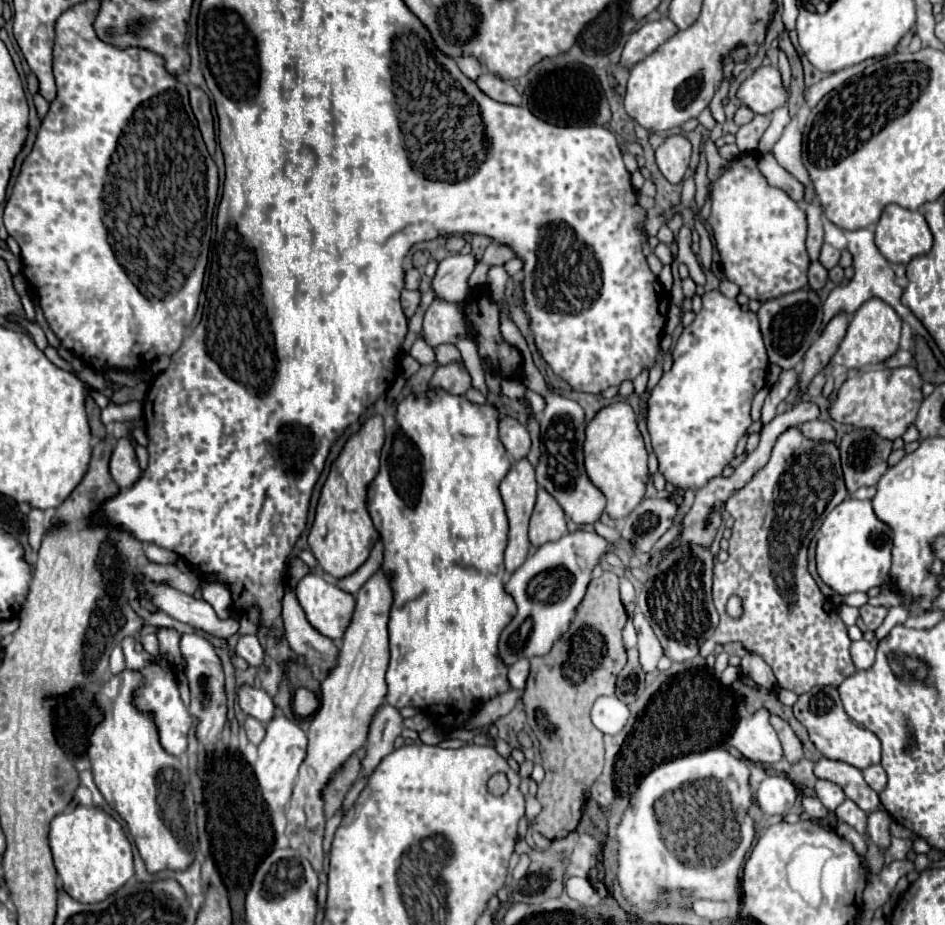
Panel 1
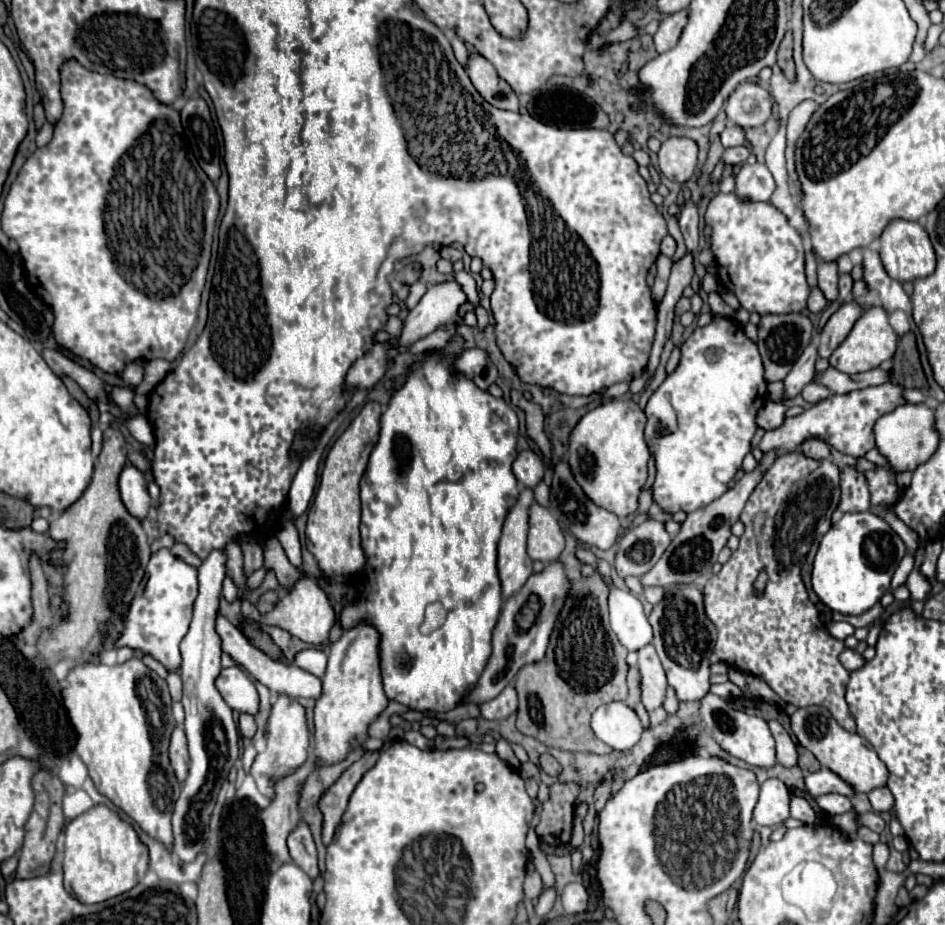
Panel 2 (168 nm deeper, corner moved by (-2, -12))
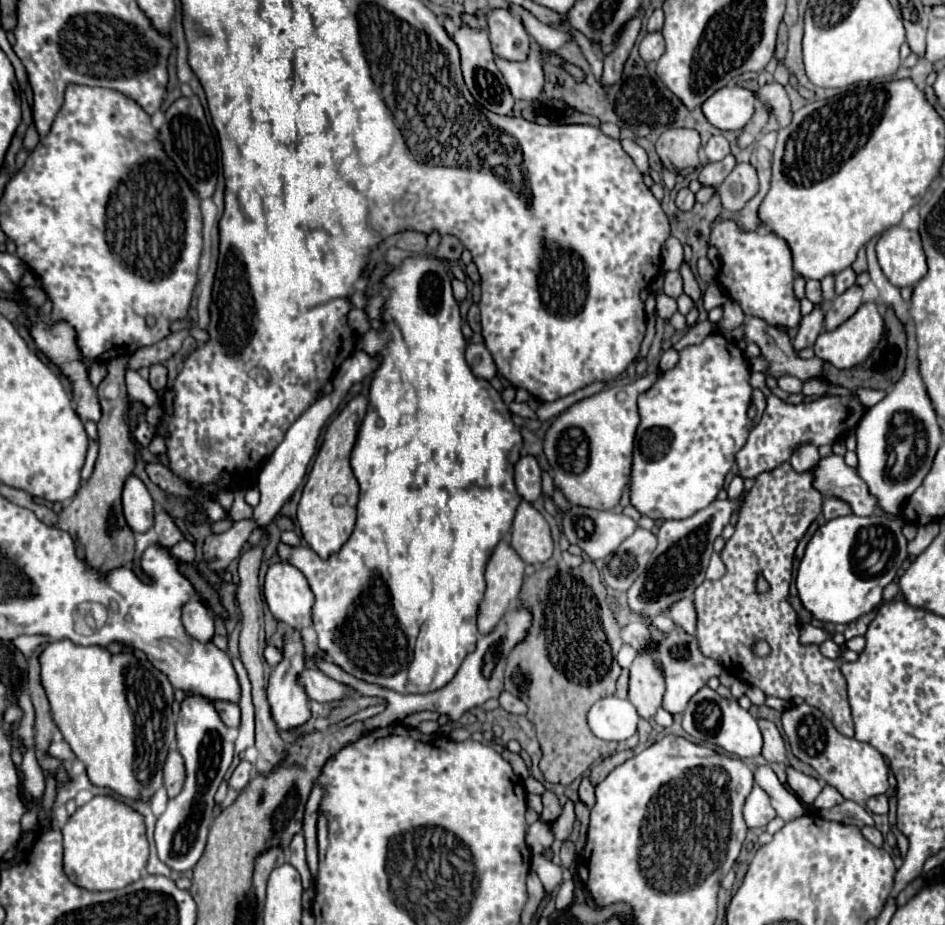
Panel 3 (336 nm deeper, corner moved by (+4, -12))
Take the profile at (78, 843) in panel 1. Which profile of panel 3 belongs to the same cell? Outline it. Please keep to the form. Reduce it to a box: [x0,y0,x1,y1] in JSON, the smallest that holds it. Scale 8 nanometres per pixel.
[63,795,149,891]

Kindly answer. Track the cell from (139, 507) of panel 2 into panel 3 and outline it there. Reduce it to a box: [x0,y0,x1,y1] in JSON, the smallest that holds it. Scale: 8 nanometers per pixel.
[123,475,155,533]

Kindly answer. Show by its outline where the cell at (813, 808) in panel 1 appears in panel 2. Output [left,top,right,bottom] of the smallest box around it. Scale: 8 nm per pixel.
[791,795,817,825]

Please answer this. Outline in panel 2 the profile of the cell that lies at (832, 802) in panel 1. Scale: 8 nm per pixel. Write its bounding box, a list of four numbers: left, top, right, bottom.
[817,793,853,815]

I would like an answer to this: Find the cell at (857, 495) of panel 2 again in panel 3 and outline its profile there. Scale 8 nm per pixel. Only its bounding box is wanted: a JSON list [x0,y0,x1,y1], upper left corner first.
[823,497,851,521]

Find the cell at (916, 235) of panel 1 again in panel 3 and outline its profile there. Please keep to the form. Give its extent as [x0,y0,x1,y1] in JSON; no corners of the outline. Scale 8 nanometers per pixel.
[877,225,927,289]

